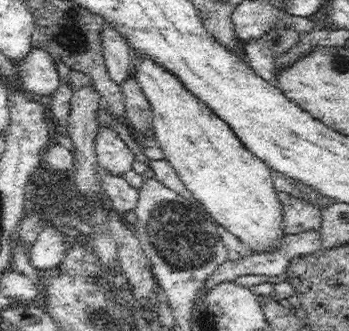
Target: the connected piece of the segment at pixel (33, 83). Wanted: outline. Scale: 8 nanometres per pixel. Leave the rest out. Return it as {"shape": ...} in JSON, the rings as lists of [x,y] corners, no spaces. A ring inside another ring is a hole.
{"shape":[[[43,49],[32,50],[16,64],[21,80],[21,90],[28,96],[47,96],[59,88],[60,80],[56,64],[50,53]]]}

